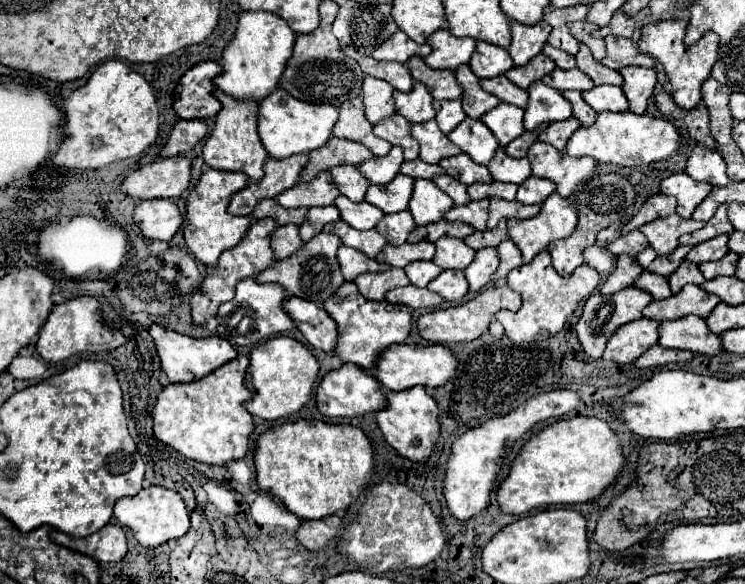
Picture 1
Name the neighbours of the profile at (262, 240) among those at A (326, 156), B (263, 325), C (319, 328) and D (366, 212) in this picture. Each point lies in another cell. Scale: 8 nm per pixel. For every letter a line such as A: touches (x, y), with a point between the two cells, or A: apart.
A: apart
B: touches (234, 291)
C: apart
D: apart

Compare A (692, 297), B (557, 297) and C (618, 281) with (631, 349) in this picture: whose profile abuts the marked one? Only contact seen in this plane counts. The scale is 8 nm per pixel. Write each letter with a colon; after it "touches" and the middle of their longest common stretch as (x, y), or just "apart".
A: touches (652, 318)
B: apart
C: apart

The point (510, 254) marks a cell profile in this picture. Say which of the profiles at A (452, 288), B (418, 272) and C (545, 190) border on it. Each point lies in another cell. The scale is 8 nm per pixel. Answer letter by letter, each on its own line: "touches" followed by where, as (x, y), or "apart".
A: apart
B: apart
C: apart

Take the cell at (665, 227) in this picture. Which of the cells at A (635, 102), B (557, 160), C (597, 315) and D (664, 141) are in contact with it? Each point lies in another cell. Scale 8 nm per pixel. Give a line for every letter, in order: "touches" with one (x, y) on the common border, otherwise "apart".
A: apart
B: apart
C: apart
D: apart

